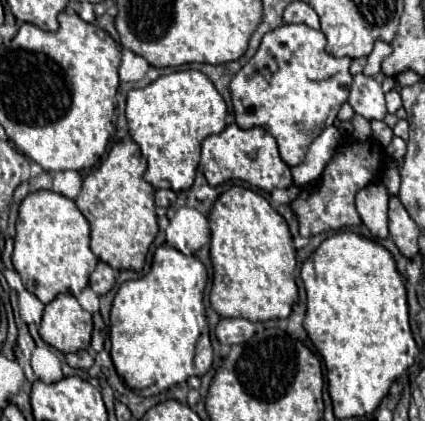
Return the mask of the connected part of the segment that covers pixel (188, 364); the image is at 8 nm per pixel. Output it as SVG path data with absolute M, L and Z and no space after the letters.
M160 245L154 251L150 271L134 281L126 281L120 285L114 295L114 303L110 309L110 357L120 375L120 379L134 391L142 391L152 387L156 381L164 379L164 387L186 381L196 375L202 377L212 365L212 345L208 337L208 323L204 311L204 287L206 287L206 267L194 257L178 253L178 249L170 245Z

